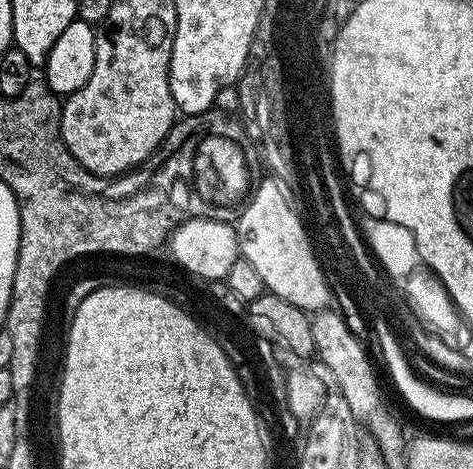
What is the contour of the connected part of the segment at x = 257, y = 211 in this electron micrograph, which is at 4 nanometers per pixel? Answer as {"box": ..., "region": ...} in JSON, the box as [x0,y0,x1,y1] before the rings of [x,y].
{"box":[235,179,330,314],"region":[[[268,179],[252,189],[247,203],[240,209],[241,217],[235,220],[240,259],[255,266],[259,278],[263,278],[272,295],[291,302],[291,306],[299,306],[304,312],[316,314],[330,307],[330,284],[313,252],[306,221],[296,207],[293,209],[289,205],[290,197],[283,191],[282,185],[276,179]]]}

